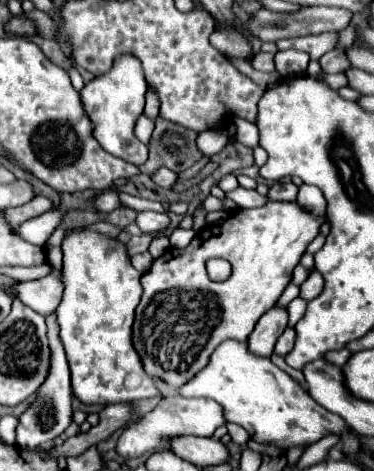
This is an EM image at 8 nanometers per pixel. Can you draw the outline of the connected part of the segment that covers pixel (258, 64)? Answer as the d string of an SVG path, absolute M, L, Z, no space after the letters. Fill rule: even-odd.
M257 52L253 56L253 68L255 70L263 70L263 72L273 72L275 70L273 54L269 54L269 52Z

